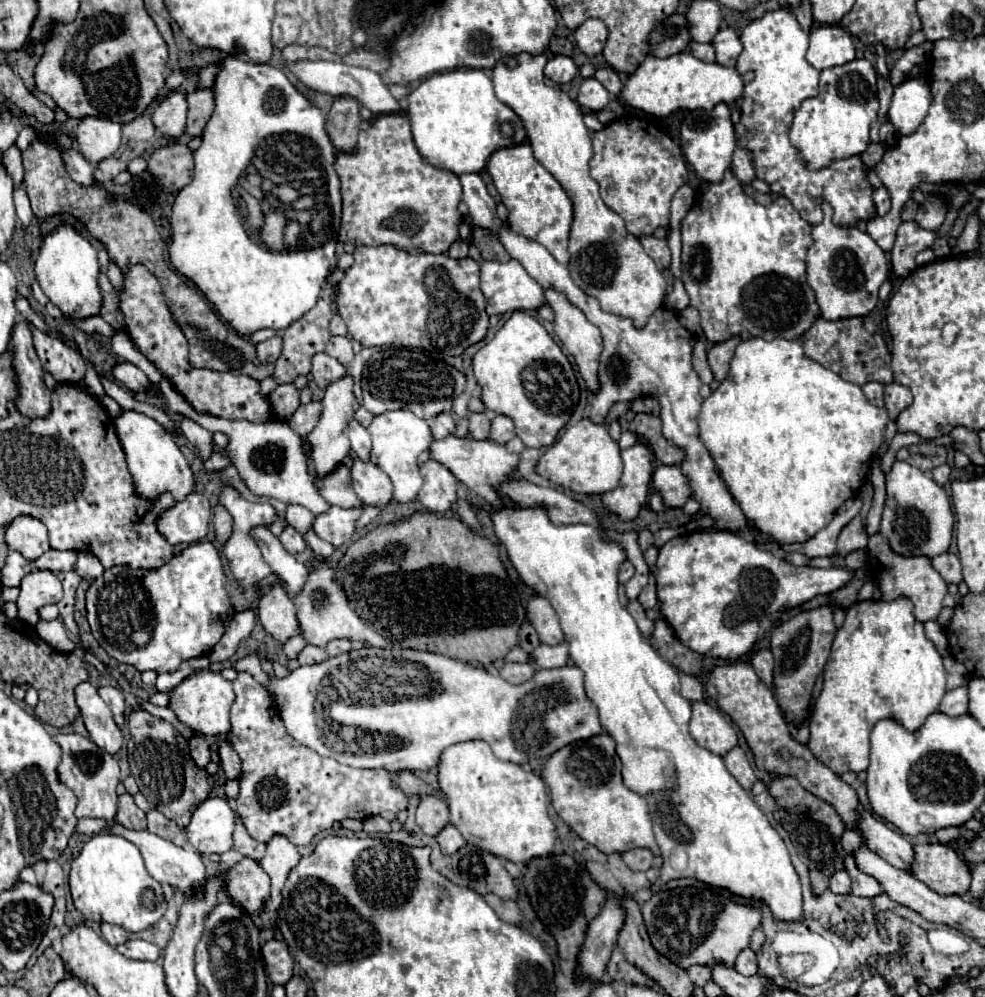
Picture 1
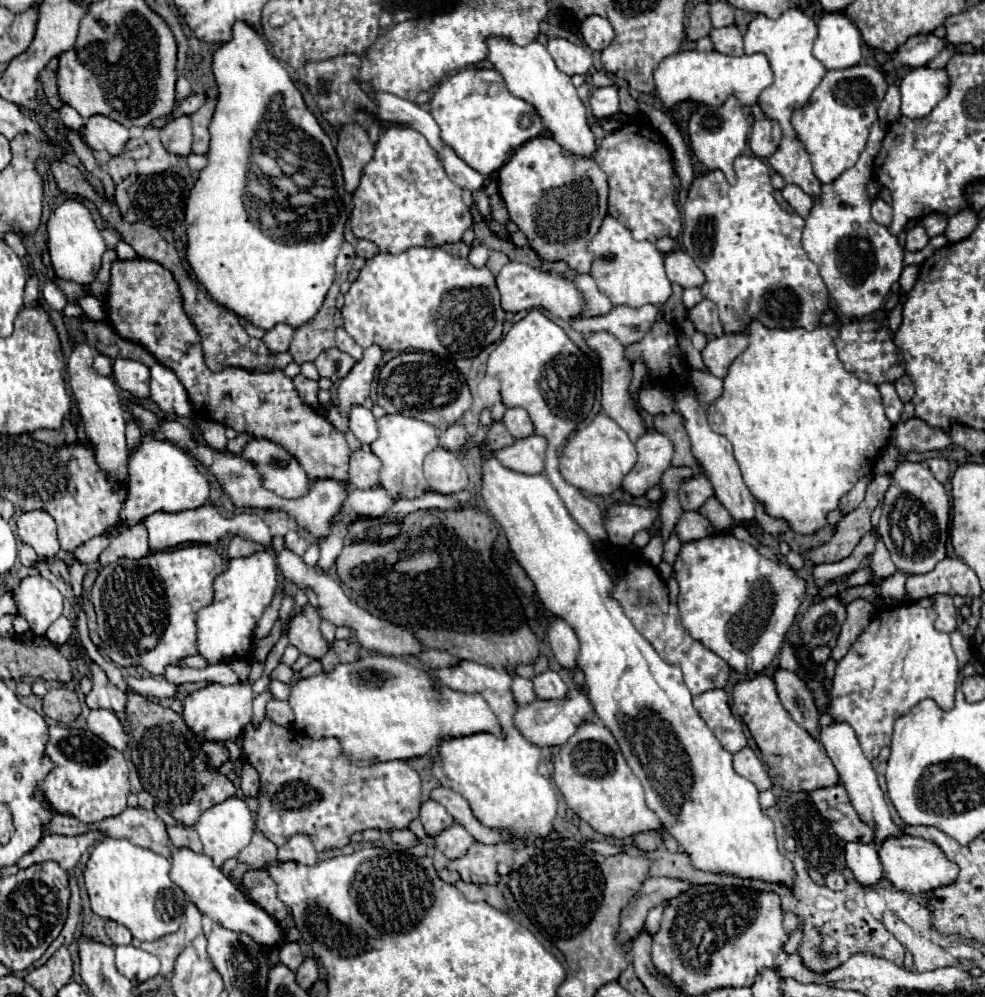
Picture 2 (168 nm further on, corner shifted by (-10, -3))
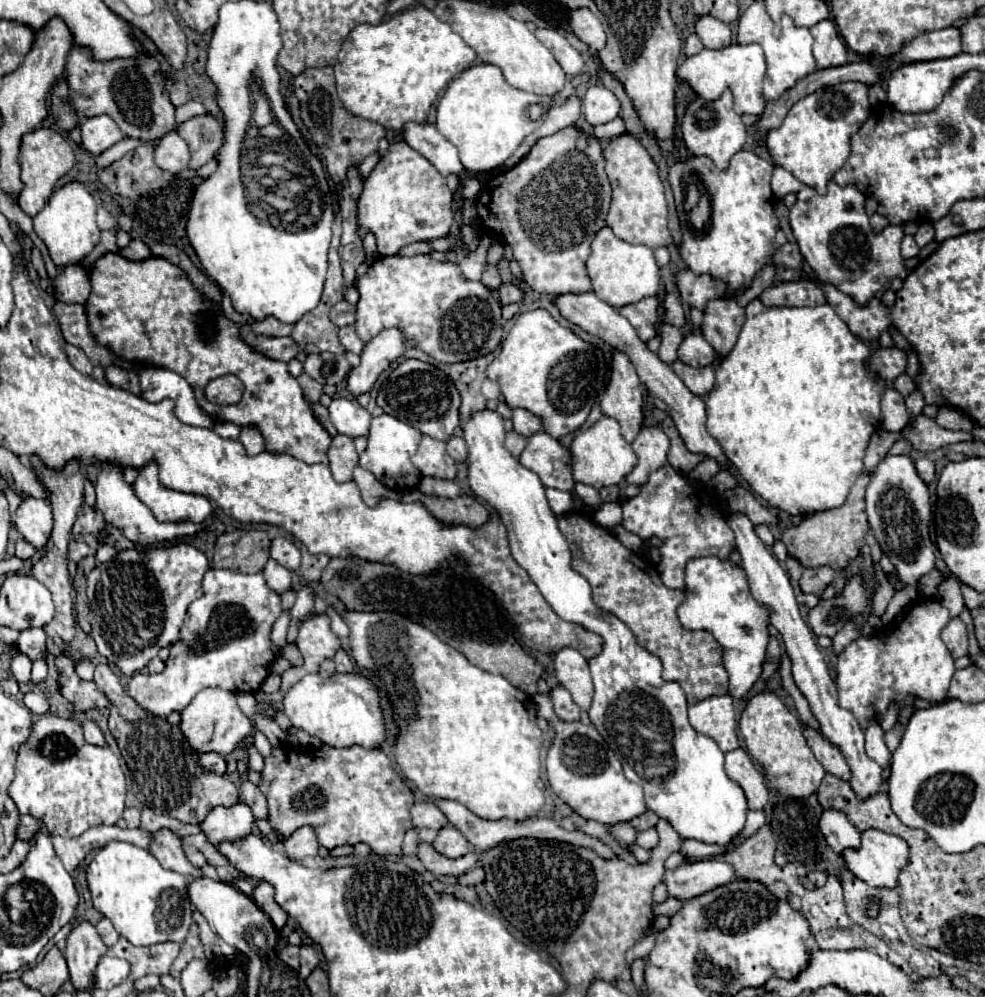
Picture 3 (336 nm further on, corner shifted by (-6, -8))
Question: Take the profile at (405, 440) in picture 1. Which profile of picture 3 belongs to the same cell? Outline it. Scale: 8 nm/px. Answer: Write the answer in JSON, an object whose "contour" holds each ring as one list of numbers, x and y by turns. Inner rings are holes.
{"contour":[[390,415,374,417,370,423,368,447,360,455,360,465,366,471,370,471,388,489,392,489,396,493,408,493,408,491,416,489,420,485,420,479,422,479,418,469,412,465,412,457,416,455,420,439,422,439,422,433,418,429,398,421,396,417,390,417]]}

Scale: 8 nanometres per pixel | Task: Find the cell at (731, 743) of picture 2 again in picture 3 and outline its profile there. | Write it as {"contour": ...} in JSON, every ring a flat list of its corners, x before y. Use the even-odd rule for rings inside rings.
{"contour":[[730,695,708,697,692,705,688,709,688,715,690,715,690,725,698,733,714,739,722,753,740,747,736,737,736,717]]}

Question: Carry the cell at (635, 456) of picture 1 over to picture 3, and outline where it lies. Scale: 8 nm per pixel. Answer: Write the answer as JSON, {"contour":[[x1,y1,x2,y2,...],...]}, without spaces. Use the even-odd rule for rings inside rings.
{"contour":[[658,425,656,427,642,427,642,431,634,439,632,447,638,457,638,463,626,475,626,481,634,483,634,485,644,485,648,481,650,473,658,471,660,467,664,467,668,463,666,455,668,455,670,441]]}

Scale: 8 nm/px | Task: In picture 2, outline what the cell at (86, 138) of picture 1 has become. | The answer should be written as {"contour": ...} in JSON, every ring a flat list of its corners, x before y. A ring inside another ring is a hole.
{"contour":[[96,114,86,120,82,140,92,150,108,150,110,154,120,154,128,142,128,130,116,120]]}

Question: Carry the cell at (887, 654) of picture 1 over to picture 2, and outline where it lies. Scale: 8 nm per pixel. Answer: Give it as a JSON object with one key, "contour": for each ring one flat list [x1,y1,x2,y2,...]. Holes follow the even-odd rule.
{"contour":[[912,602,892,606,872,618,868,628,858,636,848,654,836,666,830,690,832,716,836,720,848,722,856,730,862,750,870,760,874,760,880,754,880,750,890,744,894,722,906,716,906,712,910,712,910,708,914,708,914,704,918,704,920,700,932,698,944,710,950,710,954,706,954,696,960,682,960,668,956,654,950,646,950,636,946,632,938,632,934,628,934,620,936,610,930,606,920,606]]}

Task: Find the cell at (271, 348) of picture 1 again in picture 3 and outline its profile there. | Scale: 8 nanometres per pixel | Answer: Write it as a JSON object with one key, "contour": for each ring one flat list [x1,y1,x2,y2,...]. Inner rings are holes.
{"contour":[[266,317,264,321,254,321,252,331,256,335,266,335,266,337,288,337,292,333,292,325,280,323,274,317]]}

